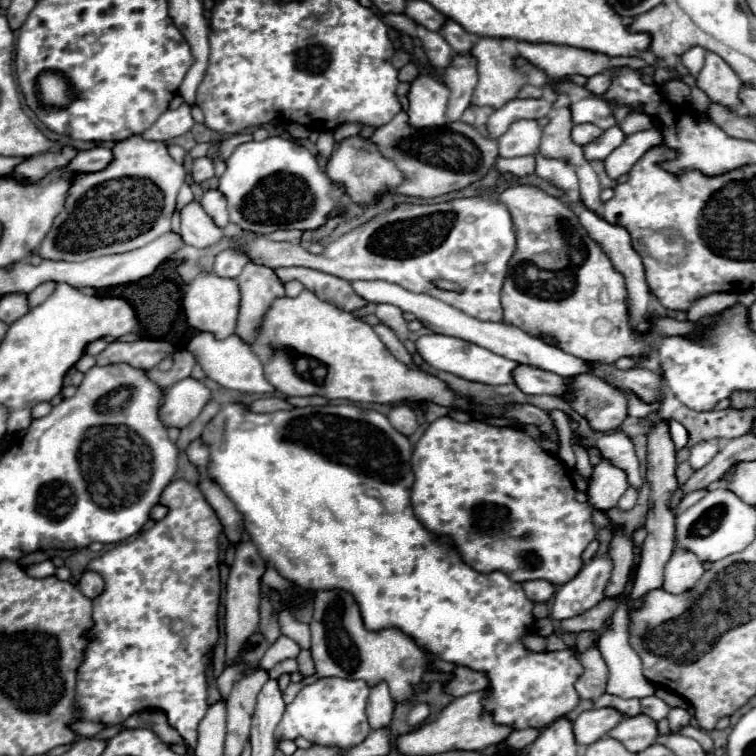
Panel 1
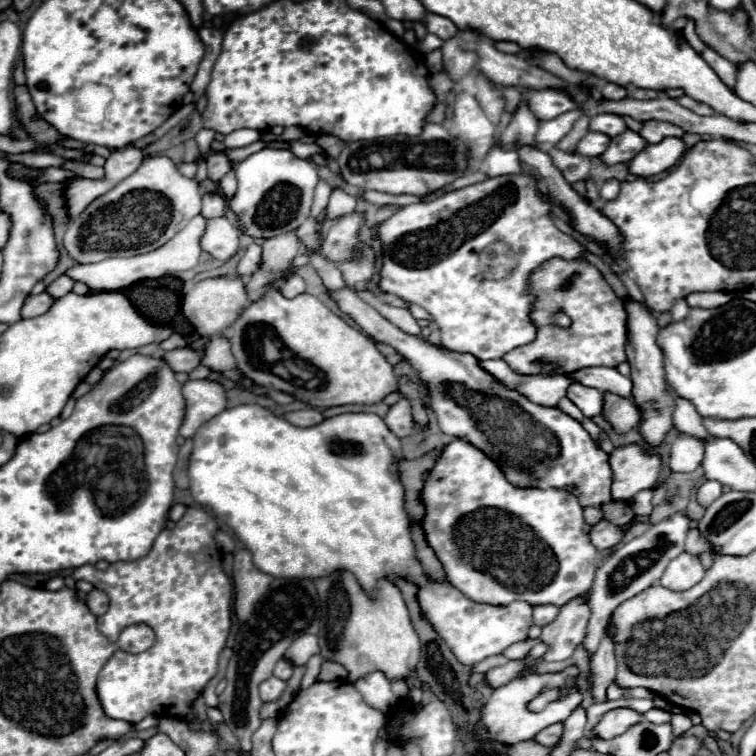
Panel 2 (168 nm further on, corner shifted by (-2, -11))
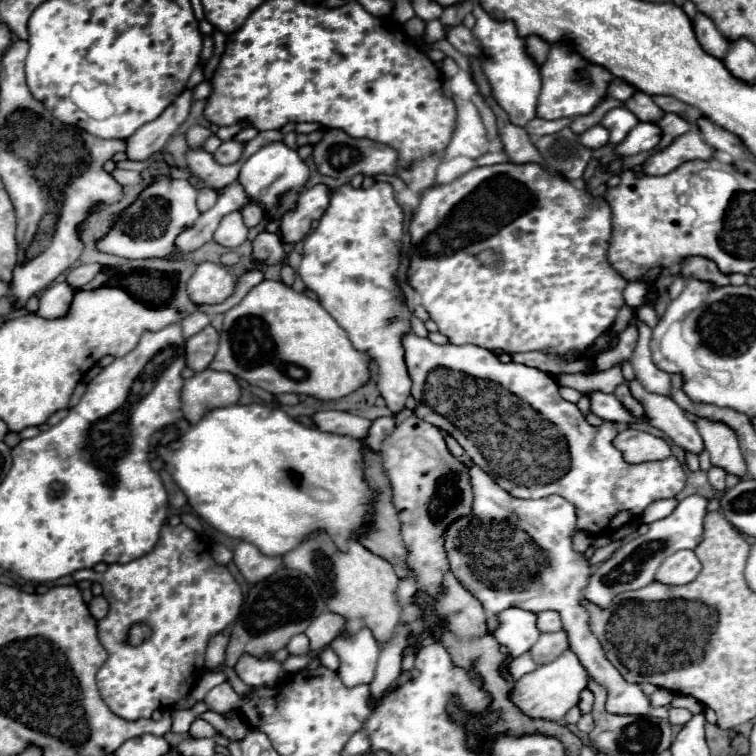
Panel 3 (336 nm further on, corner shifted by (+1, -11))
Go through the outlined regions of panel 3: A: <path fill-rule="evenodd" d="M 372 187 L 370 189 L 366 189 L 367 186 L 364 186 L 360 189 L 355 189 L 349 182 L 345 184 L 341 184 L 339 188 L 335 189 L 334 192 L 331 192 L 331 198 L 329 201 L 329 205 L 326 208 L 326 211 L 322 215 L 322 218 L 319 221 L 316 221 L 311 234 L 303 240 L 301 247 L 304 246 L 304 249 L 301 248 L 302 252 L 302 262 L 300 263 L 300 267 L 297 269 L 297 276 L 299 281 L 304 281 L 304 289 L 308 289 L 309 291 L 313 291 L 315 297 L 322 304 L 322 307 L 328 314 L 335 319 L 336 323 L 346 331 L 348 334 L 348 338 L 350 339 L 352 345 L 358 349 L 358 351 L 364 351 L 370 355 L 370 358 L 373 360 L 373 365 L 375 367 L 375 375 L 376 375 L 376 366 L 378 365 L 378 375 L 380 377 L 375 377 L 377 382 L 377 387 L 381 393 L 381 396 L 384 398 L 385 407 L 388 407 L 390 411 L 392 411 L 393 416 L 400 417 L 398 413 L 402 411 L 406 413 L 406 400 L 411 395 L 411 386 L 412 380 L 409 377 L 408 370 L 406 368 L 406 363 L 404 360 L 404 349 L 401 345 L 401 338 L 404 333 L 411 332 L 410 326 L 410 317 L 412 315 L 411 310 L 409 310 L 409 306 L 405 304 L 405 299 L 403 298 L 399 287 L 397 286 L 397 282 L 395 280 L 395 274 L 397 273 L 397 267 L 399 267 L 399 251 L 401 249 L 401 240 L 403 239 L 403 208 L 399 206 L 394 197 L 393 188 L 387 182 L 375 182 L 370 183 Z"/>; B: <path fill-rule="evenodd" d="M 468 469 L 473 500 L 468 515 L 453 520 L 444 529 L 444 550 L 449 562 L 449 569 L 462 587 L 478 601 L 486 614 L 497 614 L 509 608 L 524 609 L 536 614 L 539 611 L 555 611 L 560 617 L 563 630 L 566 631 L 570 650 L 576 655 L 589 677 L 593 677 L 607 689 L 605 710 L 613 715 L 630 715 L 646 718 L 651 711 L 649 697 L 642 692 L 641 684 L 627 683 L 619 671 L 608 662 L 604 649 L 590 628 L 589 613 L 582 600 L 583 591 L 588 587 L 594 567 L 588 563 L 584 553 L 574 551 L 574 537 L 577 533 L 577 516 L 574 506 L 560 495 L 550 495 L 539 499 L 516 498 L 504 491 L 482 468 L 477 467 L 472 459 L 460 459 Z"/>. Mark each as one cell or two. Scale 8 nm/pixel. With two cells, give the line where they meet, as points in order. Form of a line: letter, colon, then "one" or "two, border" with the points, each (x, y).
A: one
B: one

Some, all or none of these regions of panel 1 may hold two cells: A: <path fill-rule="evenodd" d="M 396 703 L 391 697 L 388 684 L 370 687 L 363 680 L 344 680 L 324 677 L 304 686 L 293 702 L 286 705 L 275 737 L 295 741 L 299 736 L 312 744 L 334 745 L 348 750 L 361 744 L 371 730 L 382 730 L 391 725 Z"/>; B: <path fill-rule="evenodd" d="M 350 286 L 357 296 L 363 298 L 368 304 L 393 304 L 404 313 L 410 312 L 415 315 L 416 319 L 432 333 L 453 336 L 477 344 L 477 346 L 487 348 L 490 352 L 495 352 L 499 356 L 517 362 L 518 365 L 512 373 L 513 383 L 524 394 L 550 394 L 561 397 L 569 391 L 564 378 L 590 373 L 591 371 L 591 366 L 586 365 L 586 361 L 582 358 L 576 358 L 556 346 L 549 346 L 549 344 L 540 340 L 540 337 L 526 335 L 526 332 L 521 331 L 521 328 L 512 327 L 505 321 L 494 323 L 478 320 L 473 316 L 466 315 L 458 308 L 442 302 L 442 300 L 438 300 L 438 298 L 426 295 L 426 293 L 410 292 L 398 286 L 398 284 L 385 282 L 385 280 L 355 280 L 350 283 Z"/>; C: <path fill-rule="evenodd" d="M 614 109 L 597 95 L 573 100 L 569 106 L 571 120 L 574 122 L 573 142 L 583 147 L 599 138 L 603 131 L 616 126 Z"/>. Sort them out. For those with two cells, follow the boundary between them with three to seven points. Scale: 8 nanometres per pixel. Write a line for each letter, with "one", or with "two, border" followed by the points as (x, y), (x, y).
A: two, border (370, 687), (365, 713), (368, 726), (371, 729)
B: two, border (518, 364), (527, 363), (564, 377)
C: two, border (574, 124), (583, 122), (594, 123), (603, 130)

